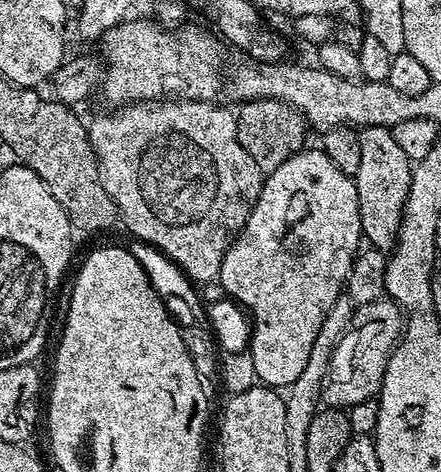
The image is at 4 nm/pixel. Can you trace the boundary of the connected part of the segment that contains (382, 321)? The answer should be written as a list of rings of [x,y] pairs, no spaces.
[[[382,298],[354,309],[347,333],[339,339],[331,356],[331,367],[323,386],[322,403],[328,408],[350,410],[358,403],[374,400],[385,378],[391,351],[395,349],[405,327],[405,313],[394,300]]]

